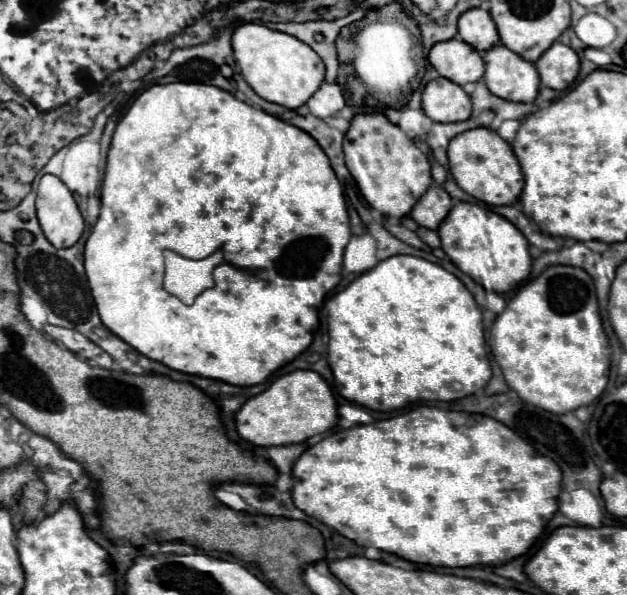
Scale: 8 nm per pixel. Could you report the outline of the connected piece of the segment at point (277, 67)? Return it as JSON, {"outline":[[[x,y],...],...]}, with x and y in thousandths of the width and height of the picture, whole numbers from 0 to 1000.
{"outline":[[[418,39],[380,42],[370,55],[370,82],[389,136],[431,173],[472,183],[485,176],[517,136],[517,106],[494,76],[459,55],[434,52]]]}

